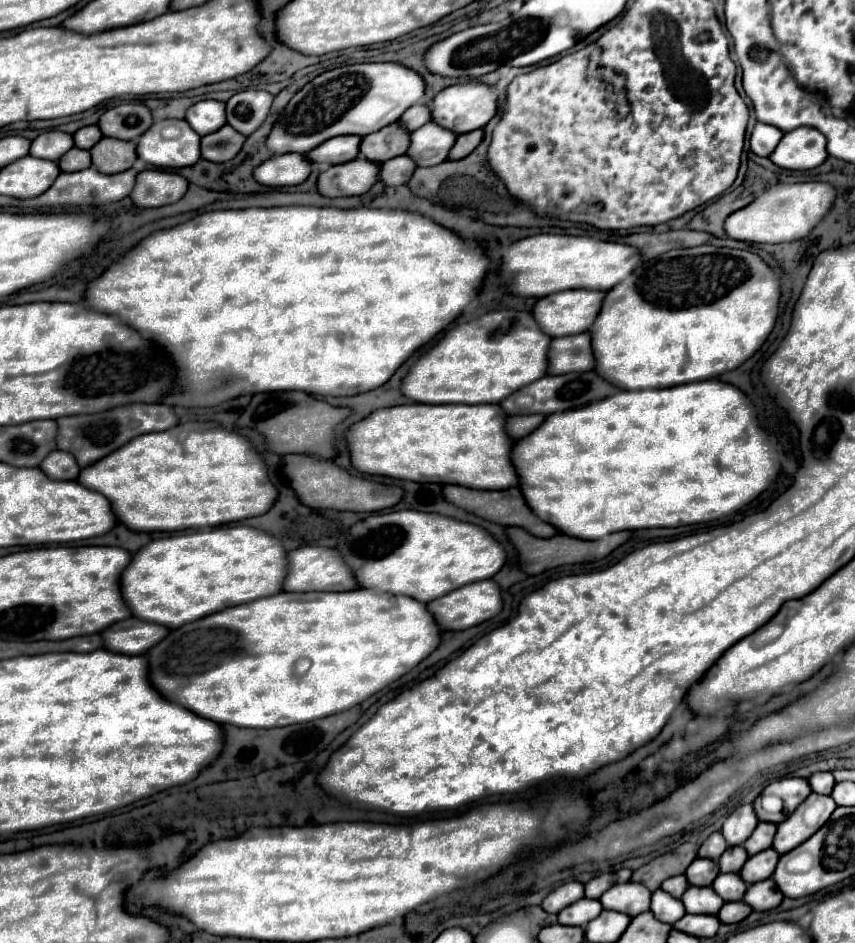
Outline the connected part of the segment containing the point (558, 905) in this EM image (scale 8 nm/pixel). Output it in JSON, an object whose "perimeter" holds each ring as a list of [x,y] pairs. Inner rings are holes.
{"perimeter":[[[566,882],[562,886],[558,886],[556,890],[552,890],[544,902],[540,904],[546,912],[550,914],[558,914],[562,908],[574,904],[576,900],[580,900],[584,896],[584,884],[580,882]]]}

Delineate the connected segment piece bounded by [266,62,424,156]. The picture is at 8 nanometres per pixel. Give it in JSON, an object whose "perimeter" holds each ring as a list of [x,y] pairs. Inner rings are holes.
{"perimeter":[[[394,62],[384,64],[352,64],[328,70],[320,76],[316,76],[312,82],[308,82],[302,90],[298,90],[292,100],[286,104],[282,114],[278,116],[276,124],[272,126],[272,132],[266,138],[266,146],[274,156],[298,152],[308,154],[322,142],[342,136],[342,134],[356,134],[366,136],[370,132],[380,130],[382,126],[388,126],[396,122],[404,110],[408,110],[412,104],[418,104],[424,96],[424,80],[410,68]],[[364,96],[378,96],[394,104],[394,112],[388,112],[382,116],[382,120],[370,128],[354,126],[344,116],[354,108],[356,102],[360,102]]]}

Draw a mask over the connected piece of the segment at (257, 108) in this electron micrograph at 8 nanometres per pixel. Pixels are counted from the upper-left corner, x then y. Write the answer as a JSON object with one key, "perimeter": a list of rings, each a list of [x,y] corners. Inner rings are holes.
{"perimeter":[[[244,90],[236,92],[226,102],[226,120],[240,134],[252,134],[268,116],[272,106],[272,94],[264,90]]]}

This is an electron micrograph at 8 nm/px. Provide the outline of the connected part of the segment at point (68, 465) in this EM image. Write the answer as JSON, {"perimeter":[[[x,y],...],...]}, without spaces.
{"perimeter":[[[60,450],[50,452],[38,468],[52,480],[76,480],[80,474],[80,466],[76,464],[74,456]]]}

